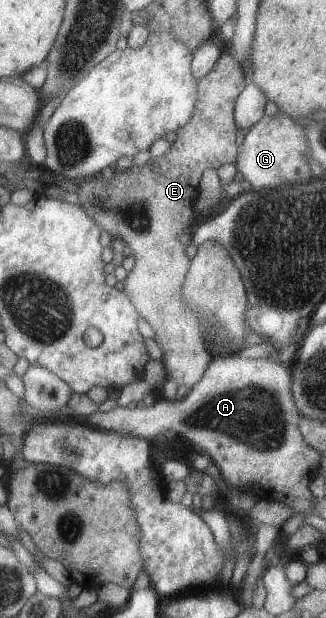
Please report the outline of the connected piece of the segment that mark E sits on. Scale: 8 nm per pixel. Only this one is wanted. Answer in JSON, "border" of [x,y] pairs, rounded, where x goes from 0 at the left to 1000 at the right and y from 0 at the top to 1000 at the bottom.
{"border":[[[681,74],[681,84],[656,108],[604,131],[604,155],[592,181],[574,199],[537,212],[540,225],[518,231],[509,248],[491,254],[457,254],[457,259],[433,269],[402,265],[377,277],[353,273],[340,291],[319,288],[307,278],[294,278],[236,299],[239,332],[264,340],[276,354],[313,374],[331,377],[344,387],[380,390],[380,396],[399,403],[411,427],[390,439],[377,471],[396,476],[408,494],[420,495],[423,506],[433,506],[436,516],[475,539],[475,553],[497,566],[494,583],[509,595],[512,610],[534,613],[546,623],[574,623],[580,629],[620,610],[653,576],[629,560],[629,549],[598,503],[555,479],[555,464],[580,434],[580,421],[564,408],[567,398],[546,388],[546,383],[552,377],[580,374],[589,367],[598,343],[592,335],[610,316],[607,286],[632,273],[663,275],[678,267],[721,264],[727,243],[718,222],[724,222],[727,206],[715,191],[715,170],[758,133],[733,102],[706,86],[706,76]]]}

